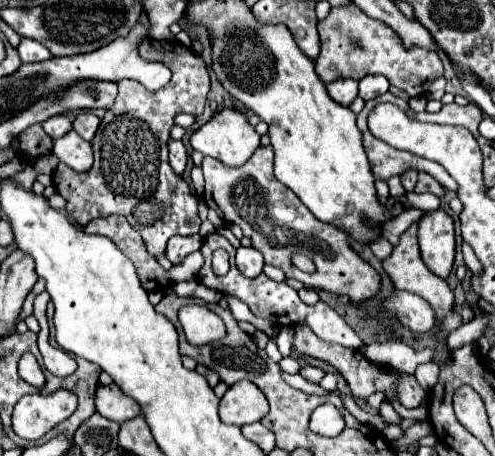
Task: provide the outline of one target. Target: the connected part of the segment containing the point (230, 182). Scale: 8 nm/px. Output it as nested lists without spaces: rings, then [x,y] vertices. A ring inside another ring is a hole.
[[[259,146],[251,158],[239,166],[227,166],[217,158],[203,158],[205,202],[231,224],[241,226],[243,234],[253,242],[253,248],[265,256],[265,264],[277,266],[287,278],[301,280],[307,288],[321,288],[333,294],[347,294],[353,302],[371,298],[381,284],[379,274],[351,246],[347,232],[315,218],[293,190],[283,186],[273,176],[273,150]],[[293,254],[305,254],[313,260],[315,272],[301,272],[293,264]]]

